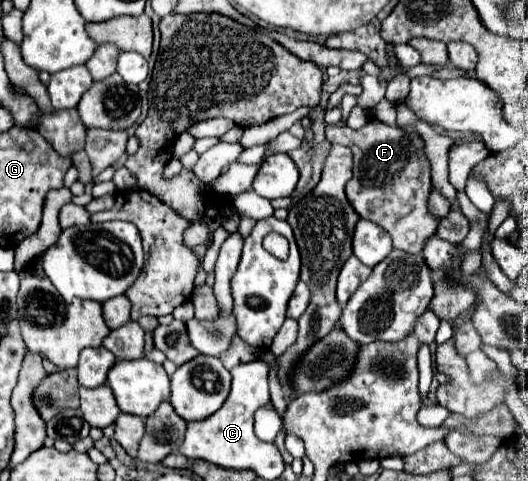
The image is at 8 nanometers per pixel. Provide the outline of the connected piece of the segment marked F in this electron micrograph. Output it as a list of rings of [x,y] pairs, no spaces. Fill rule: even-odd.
[[[371,119],[359,131],[353,131],[349,127],[331,125],[325,129],[325,135],[327,135],[327,141],[347,145],[353,151],[353,157],[355,157],[353,177],[349,179],[349,183],[345,187],[347,199],[353,205],[353,209],[363,219],[369,219],[369,221],[381,225],[391,235],[395,249],[401,249],[407,253],[421,253],[425,239],[431,237],[437,229],[437,219],[433,215],[429,215],[429,211],[427,211],[427,195],[431,189],[431,173],[429,173],[431,169],[429,169],[429,161],[425,159],[425,153],[423,153],[423,141],[419,137],[407,137],[401,129],[389,127],[377,119]]]

